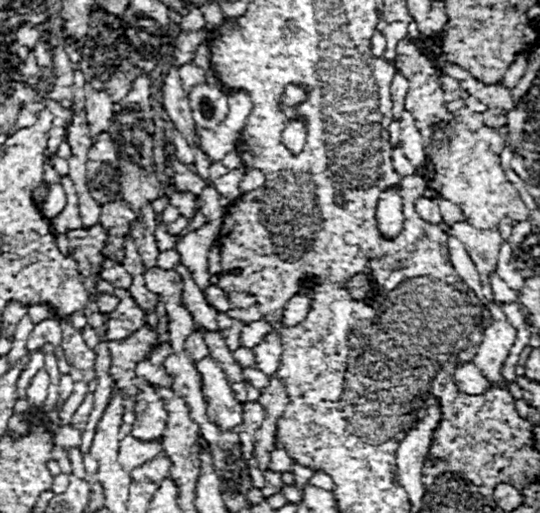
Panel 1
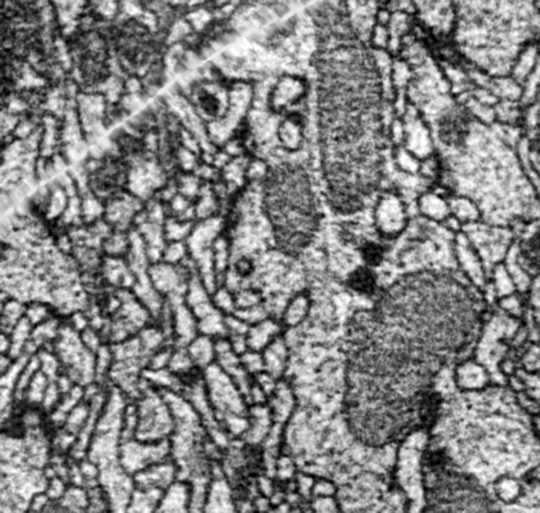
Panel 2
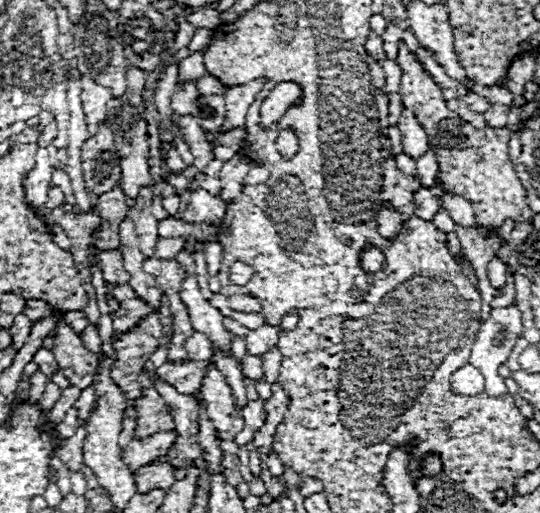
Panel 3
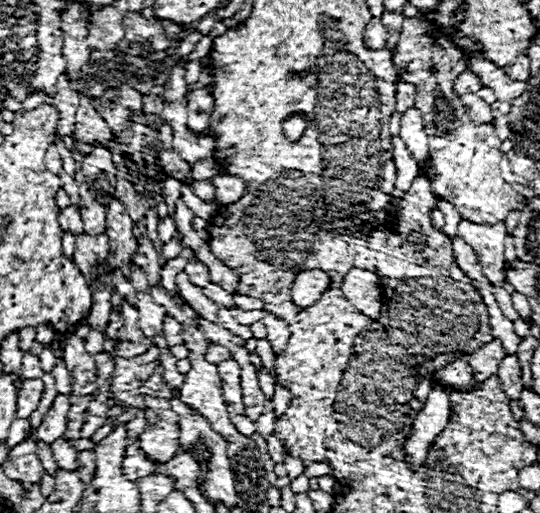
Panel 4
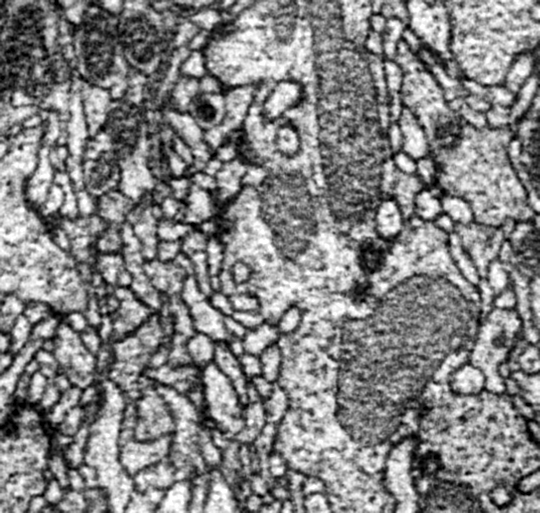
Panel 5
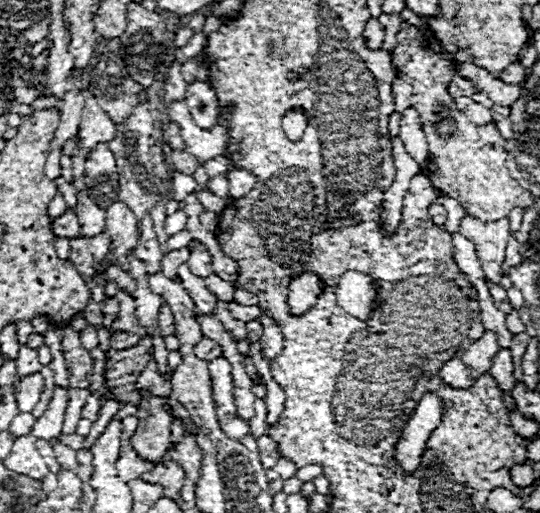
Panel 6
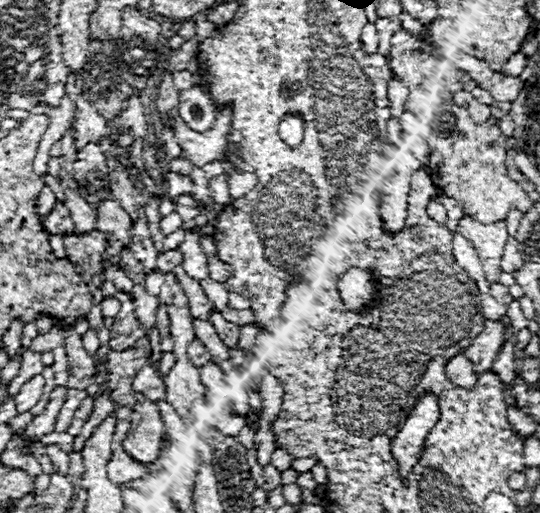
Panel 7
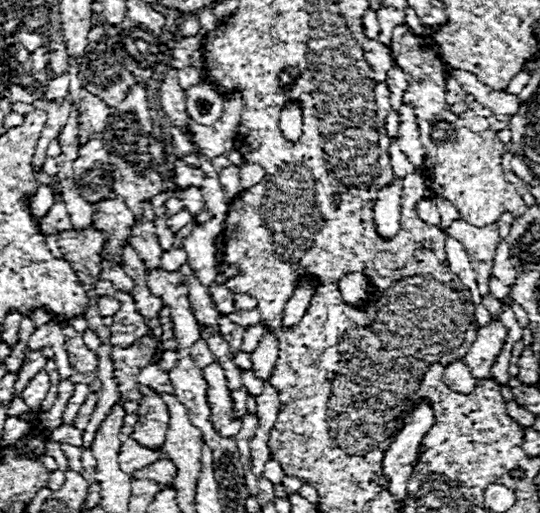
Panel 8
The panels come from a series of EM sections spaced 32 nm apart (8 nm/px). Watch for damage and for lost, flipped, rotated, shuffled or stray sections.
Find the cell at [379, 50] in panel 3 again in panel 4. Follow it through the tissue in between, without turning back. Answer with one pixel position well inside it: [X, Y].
[375, 36]

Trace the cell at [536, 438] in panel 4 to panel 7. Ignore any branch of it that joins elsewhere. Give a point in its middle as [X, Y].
[524, 424]

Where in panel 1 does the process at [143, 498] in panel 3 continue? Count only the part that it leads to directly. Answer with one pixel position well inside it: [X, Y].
[141, 495]

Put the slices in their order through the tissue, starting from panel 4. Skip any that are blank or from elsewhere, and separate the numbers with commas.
4, 6, 7, 8, 1, 2, 5, 3

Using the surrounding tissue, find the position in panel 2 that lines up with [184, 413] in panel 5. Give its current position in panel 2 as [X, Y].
[185, 413]

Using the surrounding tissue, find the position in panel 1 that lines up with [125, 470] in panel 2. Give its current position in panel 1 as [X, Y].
[124, 466]

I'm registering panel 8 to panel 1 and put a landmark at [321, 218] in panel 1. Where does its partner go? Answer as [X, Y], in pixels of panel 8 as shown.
[319, 219]

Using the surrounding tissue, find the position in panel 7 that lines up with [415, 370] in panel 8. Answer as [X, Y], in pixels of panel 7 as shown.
[419, 364]

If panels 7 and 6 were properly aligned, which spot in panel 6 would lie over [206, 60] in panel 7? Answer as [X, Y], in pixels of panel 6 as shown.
[213, 55]

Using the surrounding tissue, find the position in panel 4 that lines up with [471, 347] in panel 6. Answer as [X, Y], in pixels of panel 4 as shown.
[479, 351]

